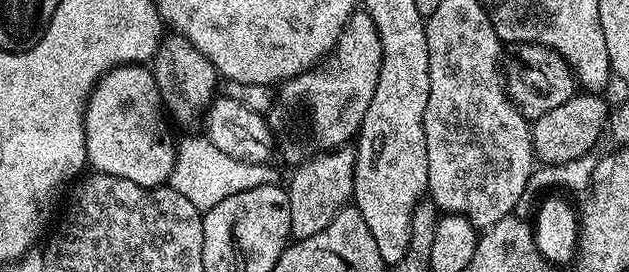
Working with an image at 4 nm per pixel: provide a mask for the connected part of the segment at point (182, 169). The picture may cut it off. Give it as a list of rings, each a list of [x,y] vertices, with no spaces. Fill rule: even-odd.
[[[207,136],[184,137],[175,142],[176,158],[172,167],[170,187],[178,191],[178,195],[186,195],[190,203],[201,211],[207,211],[235,193],[248,191],[259,185],[270,185],[277,180],[271,164],[255,161],[240,161],[237,157],[226,155],[214,143],[210,143]]]

